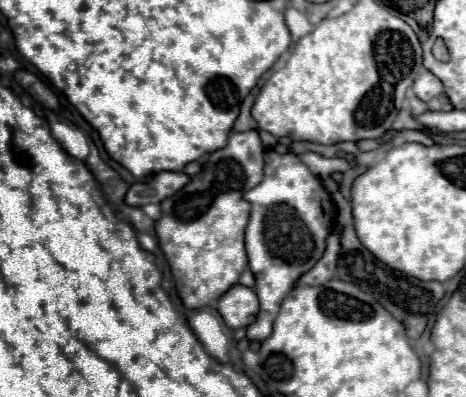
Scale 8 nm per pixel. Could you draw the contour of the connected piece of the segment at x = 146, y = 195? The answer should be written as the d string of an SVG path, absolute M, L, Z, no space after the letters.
M160 172L148 182L134 182L128 188L124 202L130 206L144 206L148 202L160 204L164 198L178 192L188 180L190 178L184 172Z

